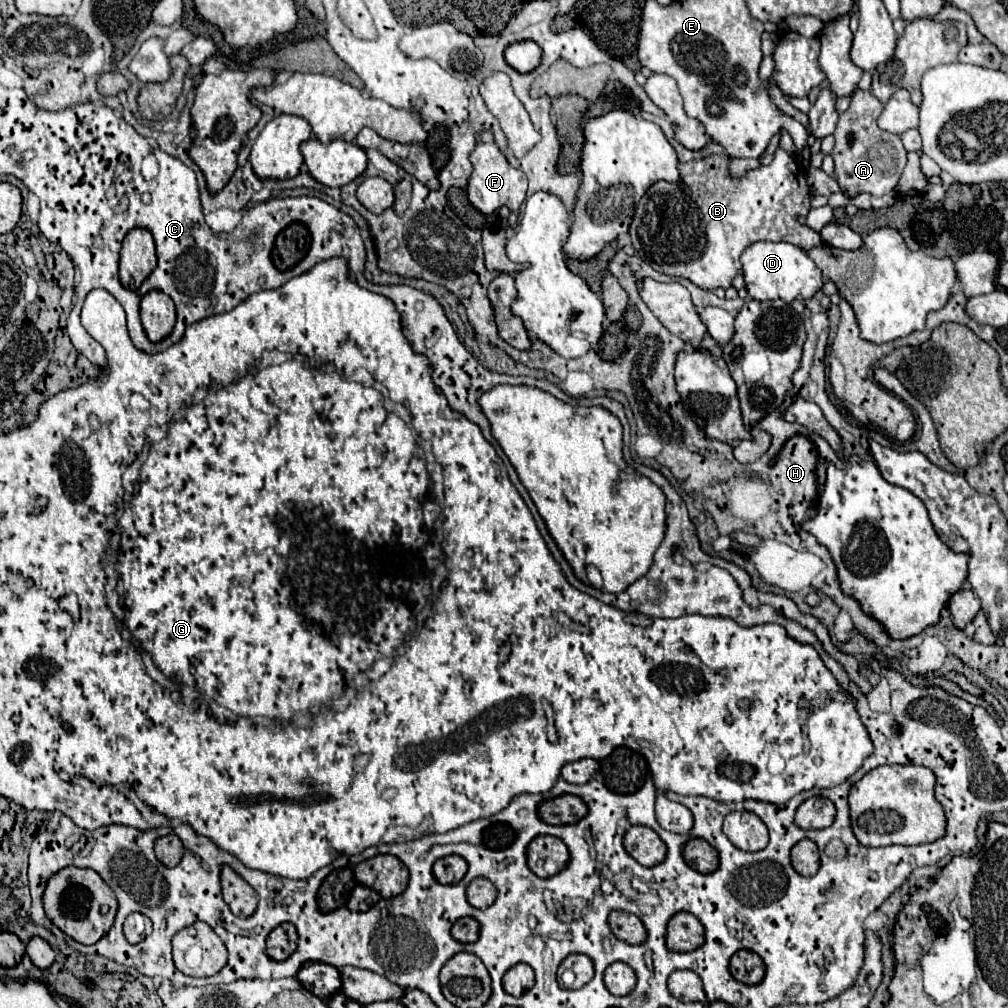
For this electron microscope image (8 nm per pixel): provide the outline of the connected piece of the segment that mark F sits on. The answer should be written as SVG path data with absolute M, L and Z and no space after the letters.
M480 132L476 134L476 148L470 154L470 162L474 166L470 178L468 178L468 200L470 204L480 210L482 214L492 214L494 210L498 210L500 206L506 206L512 212L510 218L510 226L516 226L518 220L518 208L524 202L526 196L526 180L524 180L524 172L512 168L504 154L498 150L498 146L494 144L492 132Z

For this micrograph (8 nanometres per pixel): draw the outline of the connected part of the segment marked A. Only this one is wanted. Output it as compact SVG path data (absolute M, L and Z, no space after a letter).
M856 90L850 100L850 108L840 114L840 120L834 130L836 146L832 158L838 172L838 184L846 190L848 196L858 192L868 192L872 196L884 196L892 192L902 176L906 164L906 150L900 142L900 136L884 132L878 128L876 118L882 112L882 102L870 90Z

